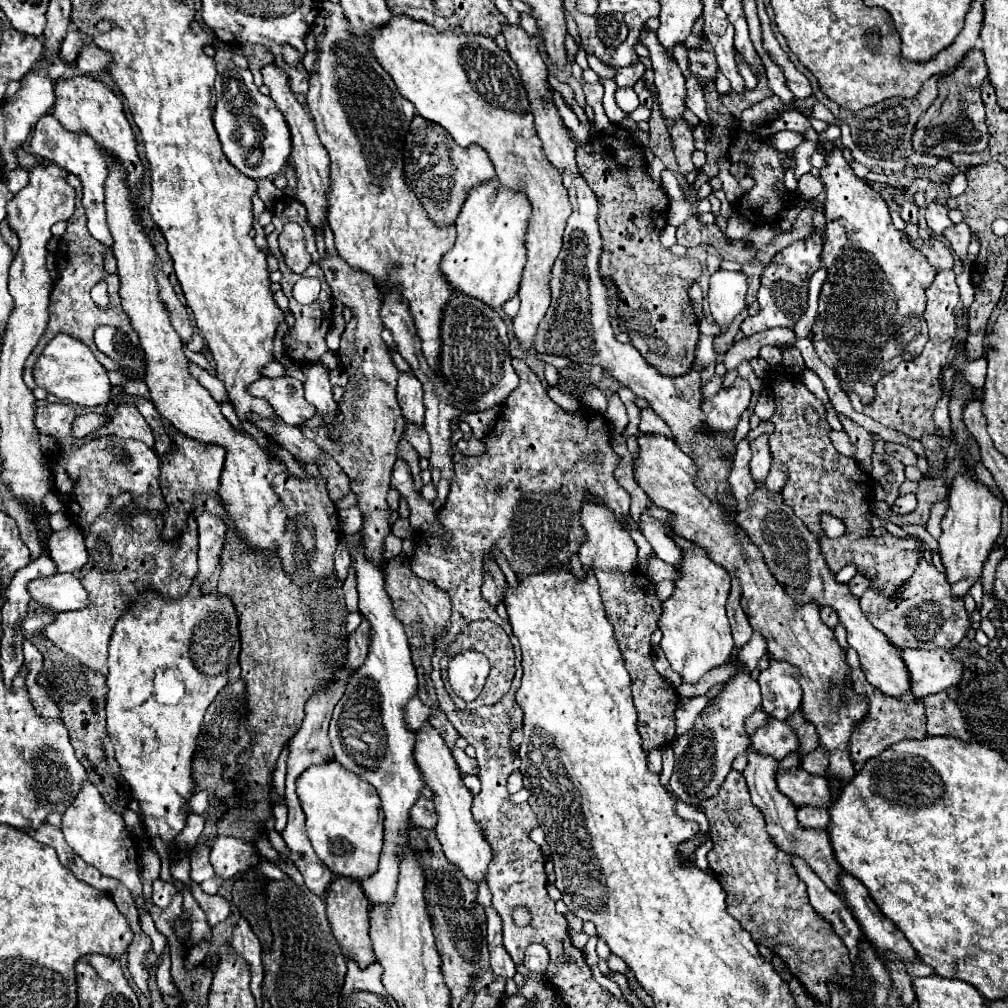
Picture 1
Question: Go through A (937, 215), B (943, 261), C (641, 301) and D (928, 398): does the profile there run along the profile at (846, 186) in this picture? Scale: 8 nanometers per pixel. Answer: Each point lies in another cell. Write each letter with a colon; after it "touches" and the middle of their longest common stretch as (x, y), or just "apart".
A: apart
B: touches (924, 256)
C: apart
D: touches (925, 318)

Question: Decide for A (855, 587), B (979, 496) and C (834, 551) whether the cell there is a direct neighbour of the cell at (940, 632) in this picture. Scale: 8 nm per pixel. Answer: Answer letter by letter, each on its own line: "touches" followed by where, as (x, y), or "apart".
A: touches (864, 591)
B: touches (950, 588)
C: touches (901, 586)

